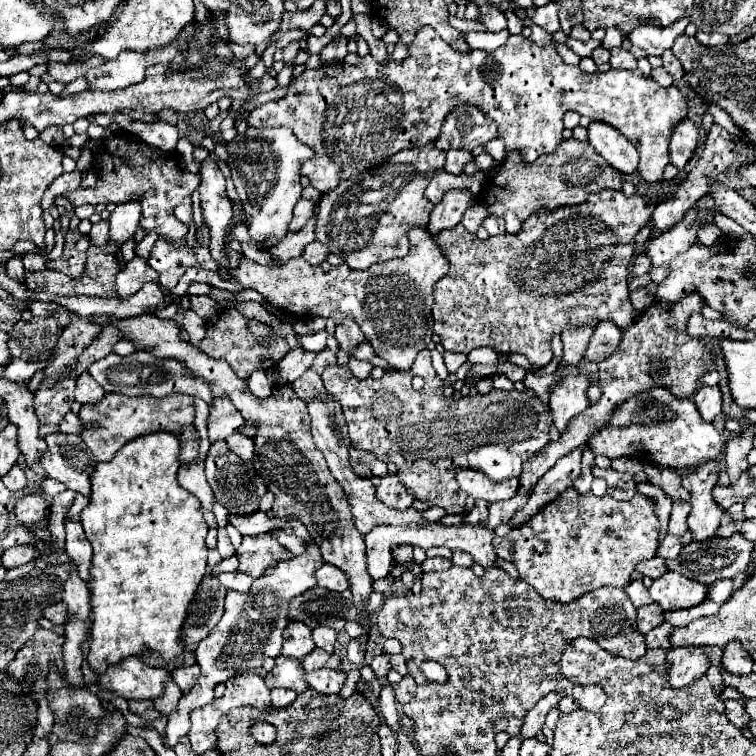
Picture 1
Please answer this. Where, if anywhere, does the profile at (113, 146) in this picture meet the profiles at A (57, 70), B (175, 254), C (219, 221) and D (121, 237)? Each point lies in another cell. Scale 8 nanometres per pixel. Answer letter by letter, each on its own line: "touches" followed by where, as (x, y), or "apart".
A: apart
B: touches (170, 240)
C: touches (200, 181)
D: touches (132, 201)

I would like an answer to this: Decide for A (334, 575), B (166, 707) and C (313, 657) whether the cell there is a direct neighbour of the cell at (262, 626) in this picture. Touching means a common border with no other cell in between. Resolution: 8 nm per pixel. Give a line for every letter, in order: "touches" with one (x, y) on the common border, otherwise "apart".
A: touches (315, 575)
B: touches (176, 708)
C: apart

